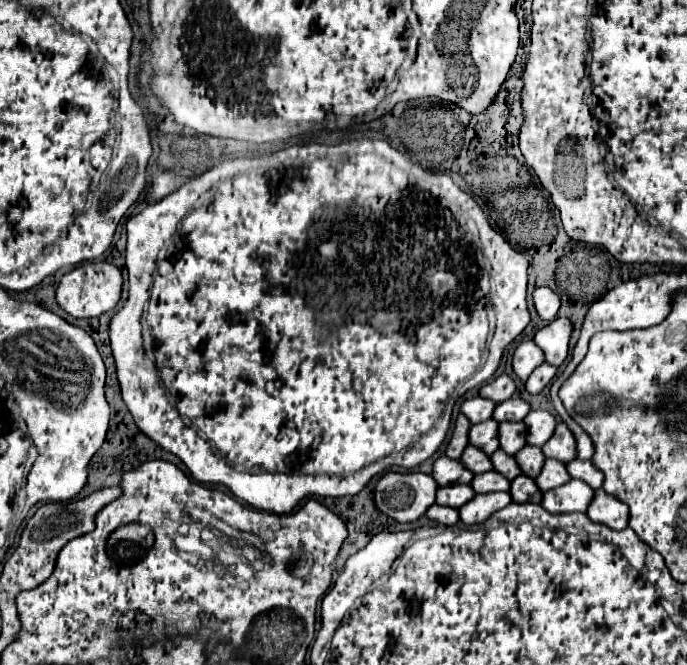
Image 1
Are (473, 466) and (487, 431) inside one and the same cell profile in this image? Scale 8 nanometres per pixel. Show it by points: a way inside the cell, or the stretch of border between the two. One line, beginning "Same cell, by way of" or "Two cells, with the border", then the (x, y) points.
Two cells, with the border (469, 445), (479, 448), (480, 450), (482, 450), (483, 453), (486, 453), (490, 457)

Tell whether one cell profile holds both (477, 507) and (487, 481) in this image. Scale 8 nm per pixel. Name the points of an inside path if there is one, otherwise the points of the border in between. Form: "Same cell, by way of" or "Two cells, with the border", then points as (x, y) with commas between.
Two cells, with the border (475, 494), (480, 495), (489, 494), (490, 492), (509, 491)

